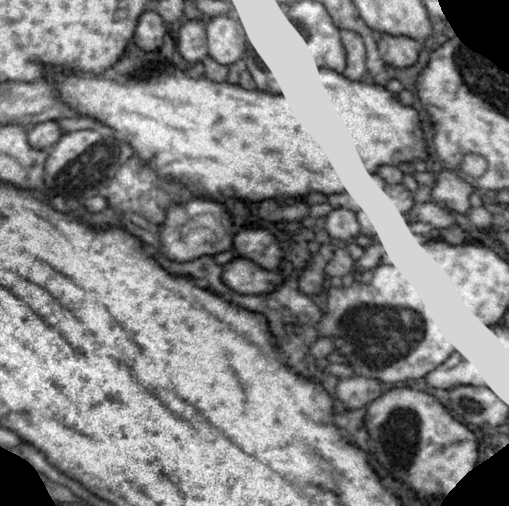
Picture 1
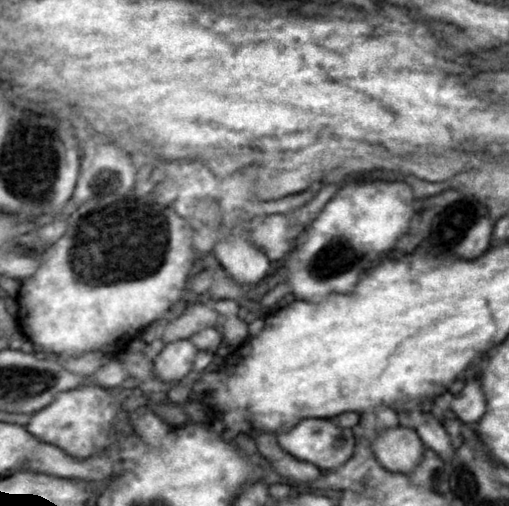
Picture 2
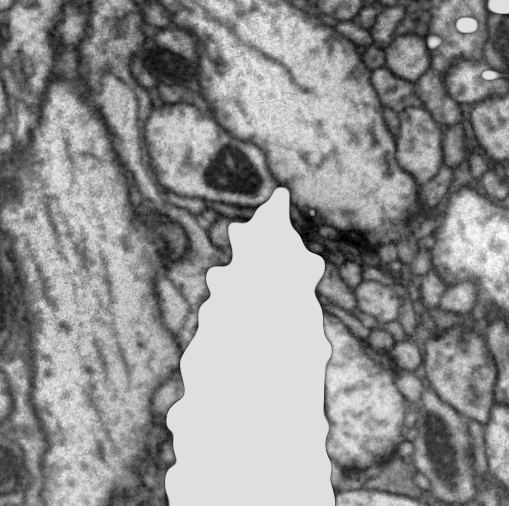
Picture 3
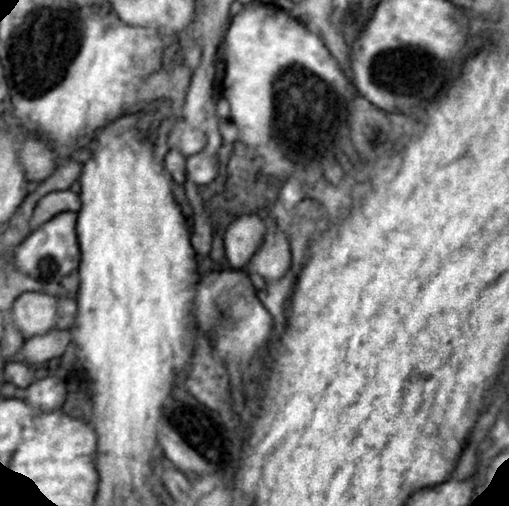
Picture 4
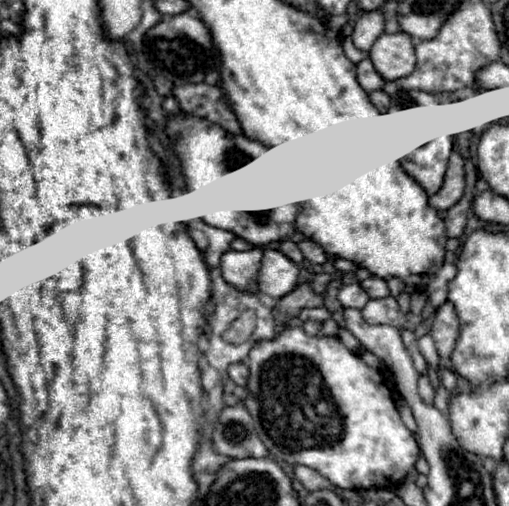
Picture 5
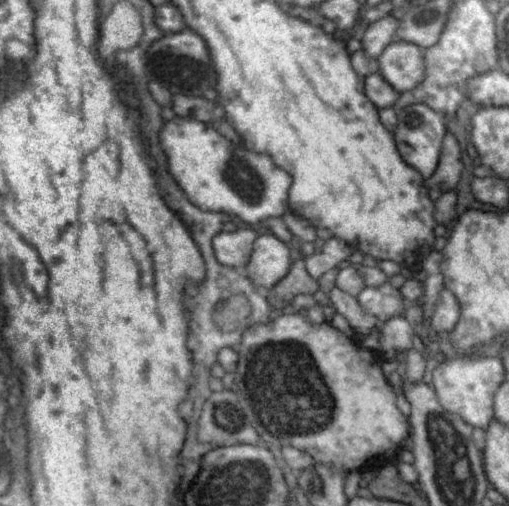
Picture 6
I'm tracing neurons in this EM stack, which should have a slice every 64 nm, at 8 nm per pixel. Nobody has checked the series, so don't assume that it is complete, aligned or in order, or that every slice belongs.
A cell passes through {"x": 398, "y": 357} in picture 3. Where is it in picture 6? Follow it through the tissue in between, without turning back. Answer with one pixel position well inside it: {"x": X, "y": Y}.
{"x": 415, "y": 363}

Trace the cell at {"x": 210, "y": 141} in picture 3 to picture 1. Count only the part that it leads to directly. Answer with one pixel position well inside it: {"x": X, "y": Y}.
{"x": 200, "y": 227}

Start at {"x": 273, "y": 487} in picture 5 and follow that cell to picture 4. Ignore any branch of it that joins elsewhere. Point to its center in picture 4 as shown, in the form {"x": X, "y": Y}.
{"x": 400, "y": 56}

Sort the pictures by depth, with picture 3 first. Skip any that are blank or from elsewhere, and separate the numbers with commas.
3, 2, 6, 5, 4, 1

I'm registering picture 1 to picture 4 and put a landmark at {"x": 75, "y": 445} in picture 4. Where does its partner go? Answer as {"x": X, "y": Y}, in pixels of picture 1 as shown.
{"x": 92, "y": 47}

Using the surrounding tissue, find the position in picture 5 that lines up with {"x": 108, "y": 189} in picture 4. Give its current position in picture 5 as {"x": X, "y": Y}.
{"x": 417, "y": 234}

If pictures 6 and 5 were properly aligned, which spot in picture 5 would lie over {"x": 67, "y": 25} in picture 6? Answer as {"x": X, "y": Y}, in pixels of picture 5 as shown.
{"x": 62, "y": 11}

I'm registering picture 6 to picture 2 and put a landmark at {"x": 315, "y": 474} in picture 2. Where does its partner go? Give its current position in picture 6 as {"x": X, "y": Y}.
{"x": 451, "y": 135}

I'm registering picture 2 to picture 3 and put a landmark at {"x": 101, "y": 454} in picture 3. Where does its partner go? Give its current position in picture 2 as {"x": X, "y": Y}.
{"x": 103, "y": 51}

